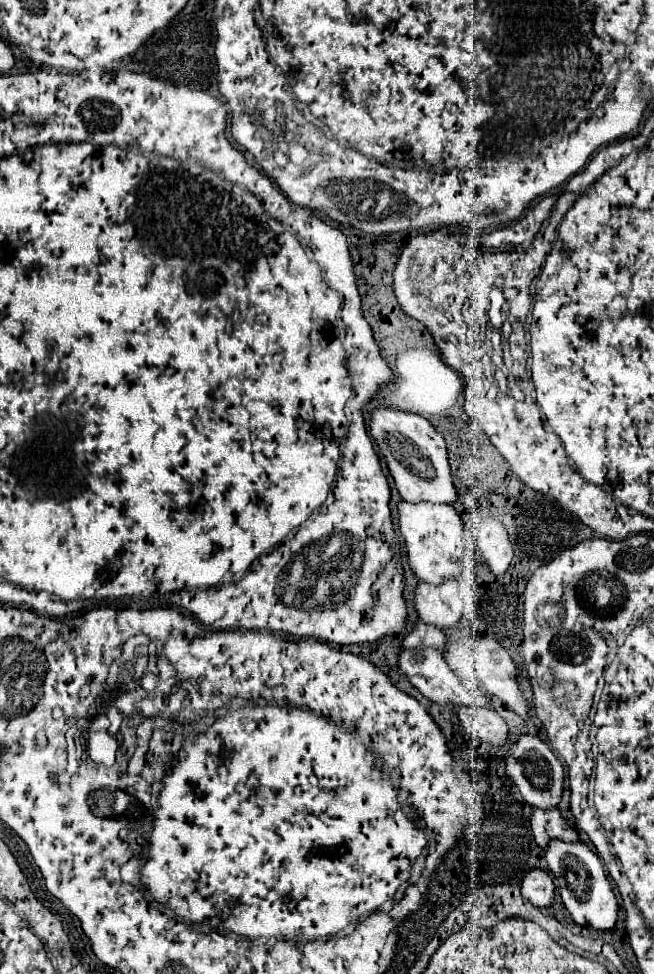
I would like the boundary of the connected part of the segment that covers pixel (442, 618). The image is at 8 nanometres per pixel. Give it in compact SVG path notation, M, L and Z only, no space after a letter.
M419 579L413 593L413 601L419 617L441 629L455 627L461 619L463 603L459 601L455 591L455 579L445 579L439 585L423 583Z

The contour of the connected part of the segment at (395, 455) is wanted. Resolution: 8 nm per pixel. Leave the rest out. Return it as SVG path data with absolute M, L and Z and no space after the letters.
M377 407L371 411L371 435L381 451L381 455L387 461L389 473L399 489L399 495L409 501L409 503L419 503L419 501L433 501L433 503L453 503L457 497L457 491L451 481L451 469L447 463L447 449L445 449L445 439L439 437L439 433L433 429L429 421L423 421L421 415L409 415L403 411L395 411L391 407Z

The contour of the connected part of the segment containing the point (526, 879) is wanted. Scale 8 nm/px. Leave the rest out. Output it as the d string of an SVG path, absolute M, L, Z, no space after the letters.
M529 869L521 881L521 895L537 907L547 907L553 901L555 883L543 869Z

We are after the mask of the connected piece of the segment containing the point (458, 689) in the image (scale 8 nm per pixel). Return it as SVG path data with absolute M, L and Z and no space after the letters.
M415 647L415 651L407 651L407 649L401 649L399 651L399 669L409 677L411 685L417 687L427 699L435 701L435 703L445 703L449 707L455 707L455 705L481 705L481 707L491 707L489 705L489 699L475 699L471 695L467 695L467 691L461 687L459 679L455 677L455 673L447 667L443 655L439 651L431 651L431 647Z

